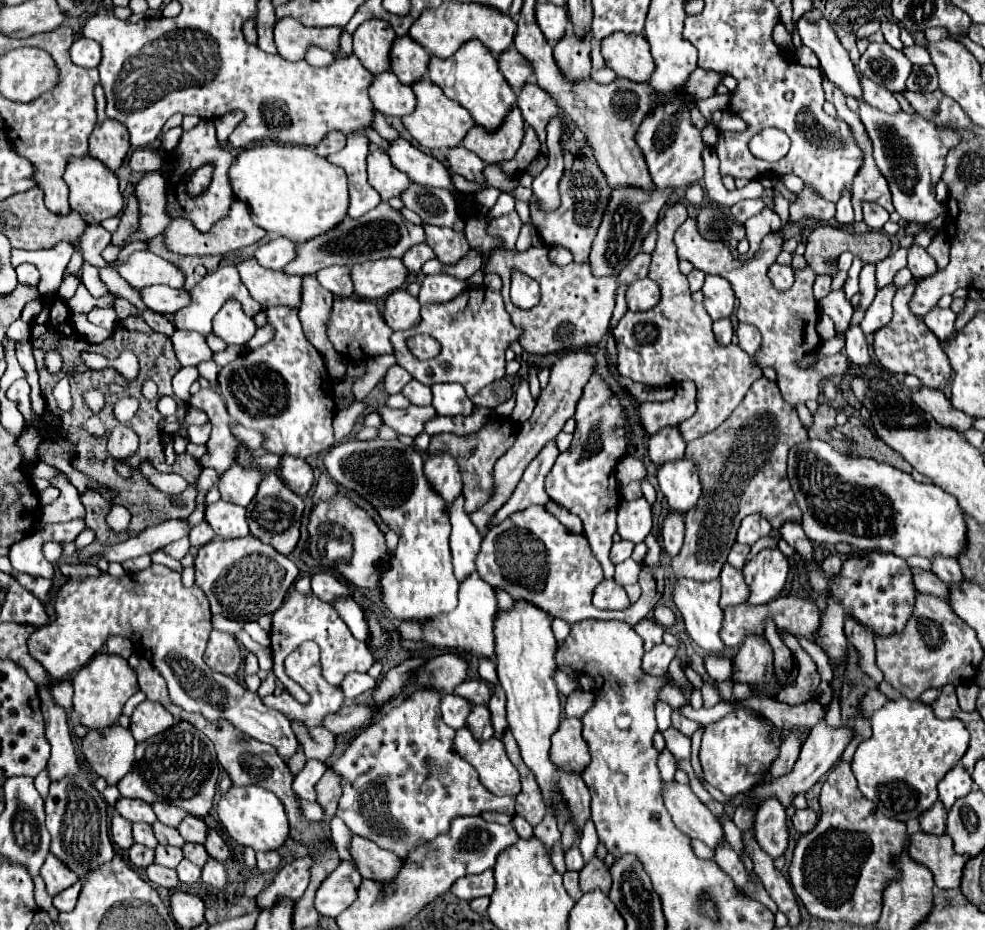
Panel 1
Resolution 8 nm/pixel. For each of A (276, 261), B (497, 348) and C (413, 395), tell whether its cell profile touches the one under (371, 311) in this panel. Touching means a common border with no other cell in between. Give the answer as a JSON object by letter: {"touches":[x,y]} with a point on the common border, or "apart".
{"A":"apart","B":{"touches":[391,342]},"C":"apart"}

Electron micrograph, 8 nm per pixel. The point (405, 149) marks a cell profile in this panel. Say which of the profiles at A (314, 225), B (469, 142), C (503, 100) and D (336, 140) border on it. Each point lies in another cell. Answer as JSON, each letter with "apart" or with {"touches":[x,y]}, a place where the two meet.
{"A":"apart","B":"apart","C":"apart","D":"apart"}

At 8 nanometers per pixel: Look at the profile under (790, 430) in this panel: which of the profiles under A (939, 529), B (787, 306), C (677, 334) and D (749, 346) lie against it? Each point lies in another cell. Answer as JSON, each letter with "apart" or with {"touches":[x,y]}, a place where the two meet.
{"A":{"touches":[789,480]},"B":{"touches":[782,395]},"C":{"touches":[730,413]},"D":"apart"}

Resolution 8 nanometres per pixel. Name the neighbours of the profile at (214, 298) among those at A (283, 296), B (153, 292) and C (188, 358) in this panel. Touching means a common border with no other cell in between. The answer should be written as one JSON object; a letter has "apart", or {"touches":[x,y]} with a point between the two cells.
{"A":{"touches":[247,288]},"B":{"touches":[183,306]},"C":{"touches":[192,330]}}

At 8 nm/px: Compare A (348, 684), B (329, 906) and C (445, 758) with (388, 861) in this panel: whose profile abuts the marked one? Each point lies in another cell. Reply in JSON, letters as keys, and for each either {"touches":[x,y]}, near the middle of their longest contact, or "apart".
{"A":"apart","B":{"touches":[358,870]},"C":{"touches":[377,844]}}

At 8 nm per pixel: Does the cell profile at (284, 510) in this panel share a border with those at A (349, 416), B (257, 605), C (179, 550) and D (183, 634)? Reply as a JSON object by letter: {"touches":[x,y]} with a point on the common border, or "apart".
{"A":"apart","B":{"touches":[268,544]},"C":"apart","D":"apart"}

